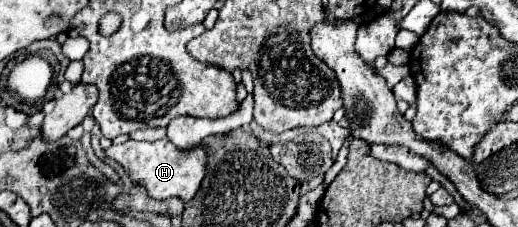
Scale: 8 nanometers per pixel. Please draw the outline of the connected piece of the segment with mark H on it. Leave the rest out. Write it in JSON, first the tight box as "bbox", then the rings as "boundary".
{"bbox":[106,138,208,202],"boundary":[[[168,138],[156,140],[156,142],[140,142],[140,140],[128,140],[124,144],[112,144],[106,150],[108,158],[114,158],[116,162],[120,162],[130,178],[138,184],[144,184],[148,194],[152,198],[170,198],[170,196],[178,196],[184,202],[192,200],[196,190],[200,188],[200,182],[204,180],[204,162],[208,162],[208,154],[204,154],[204,150],[200,150],[200,146],[192,148],[190,152],[184,152],[180,148],[176,148]]]}

